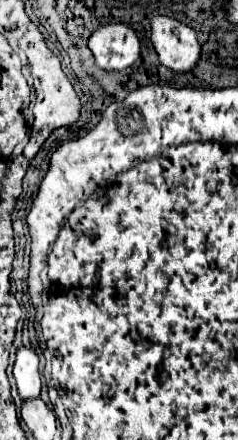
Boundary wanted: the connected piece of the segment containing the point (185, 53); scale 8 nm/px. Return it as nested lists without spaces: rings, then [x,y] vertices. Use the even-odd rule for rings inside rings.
[[[155,17],[151,29],[151,41],[161,65],[175,73],[187,73],[197,65],[201,59],[201,45],[191,27],[171,17]]]

